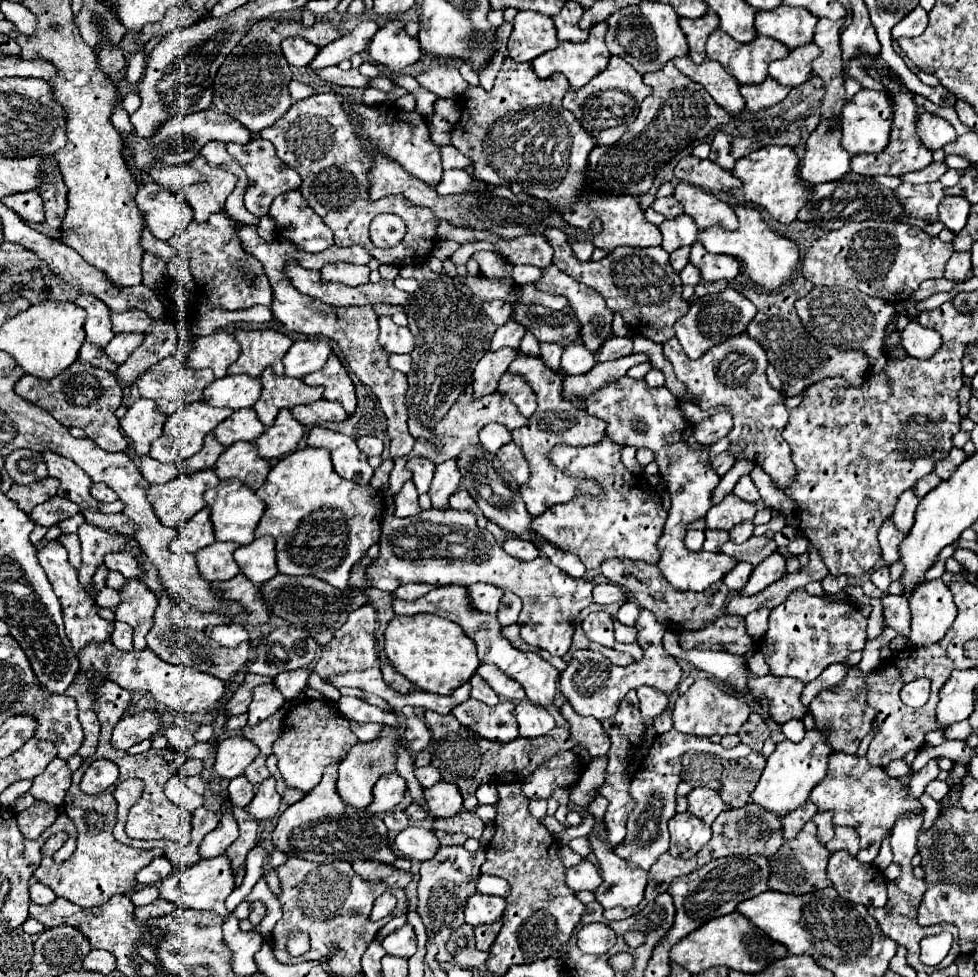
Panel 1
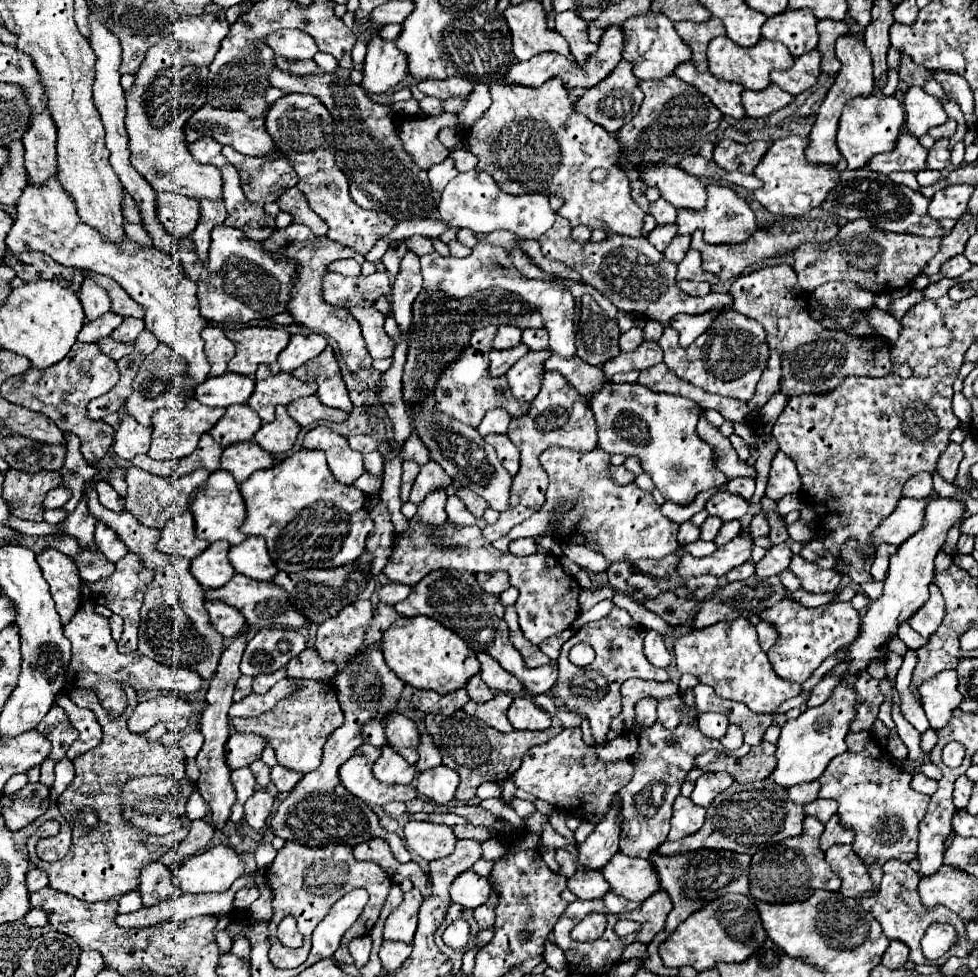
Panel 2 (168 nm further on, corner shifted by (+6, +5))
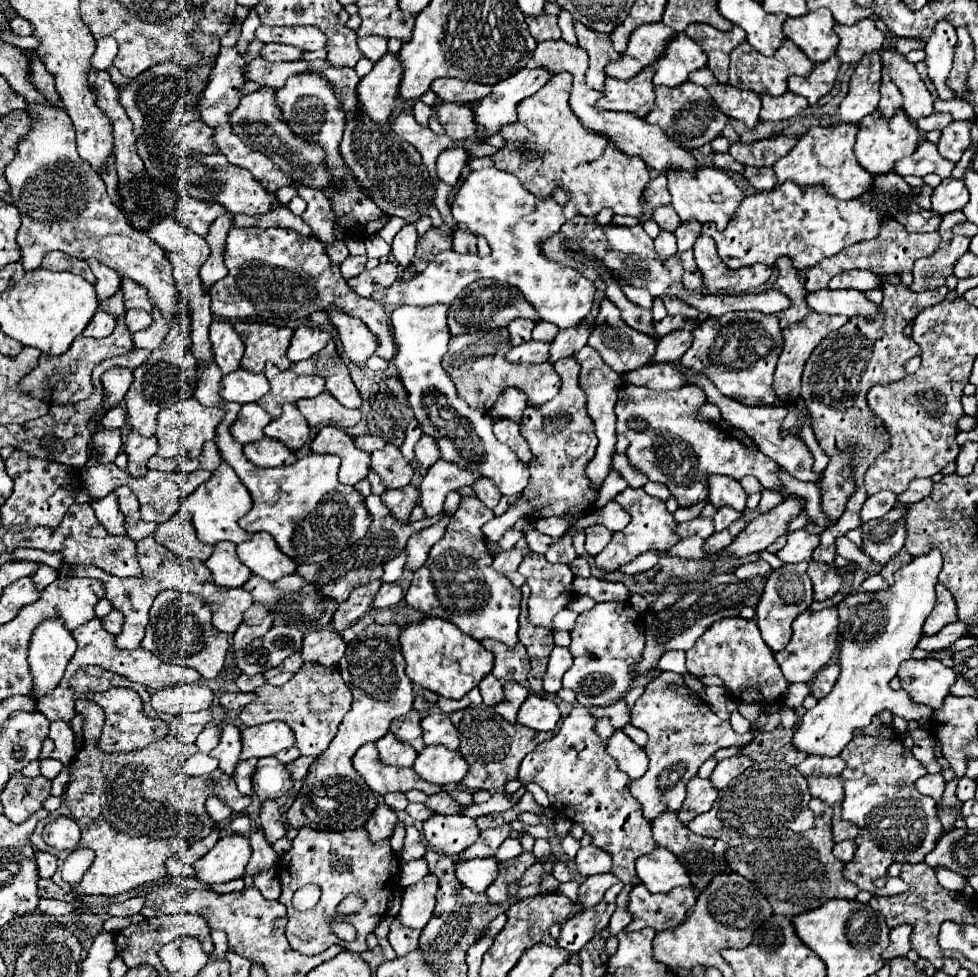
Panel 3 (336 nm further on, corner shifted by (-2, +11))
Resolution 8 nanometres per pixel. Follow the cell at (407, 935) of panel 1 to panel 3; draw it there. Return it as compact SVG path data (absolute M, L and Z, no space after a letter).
M426 875L422 881L406 887L402 895L402 909L398 913L400 923L412 929L424 929L436 905L436 889L438 879L434 875Z

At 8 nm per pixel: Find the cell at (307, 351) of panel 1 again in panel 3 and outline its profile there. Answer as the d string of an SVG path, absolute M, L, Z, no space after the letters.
M298 327L294 331L294 337L292 337L292 343L290 343L290 349L288 349L288 359L292 363L310 359L320 349L324 349L330 339L332 339L332 335L328 331L312 329L312 327Z

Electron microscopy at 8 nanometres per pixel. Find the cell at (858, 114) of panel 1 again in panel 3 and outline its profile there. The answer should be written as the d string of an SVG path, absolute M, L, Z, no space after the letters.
M896 109L894 117L884 117L880 113L876 115L868 115L864 117L864 121L860 121L860 129L856 135L856 145L854 145L854 153L858 157L858 163L872 175L880 175L880 173L888 173L894 169L894 163L902 157L910 157L916 147L918 147L918 129L914 127L912 121L908 121L908 117L904 117L904 109Z

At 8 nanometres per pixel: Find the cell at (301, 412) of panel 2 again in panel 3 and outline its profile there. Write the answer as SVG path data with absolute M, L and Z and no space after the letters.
M320 393L312 399L300 399L300 413L306 417L308 425L336 425L336 427L352 427L360 421L360 409L348 409L340 405L330 393Z

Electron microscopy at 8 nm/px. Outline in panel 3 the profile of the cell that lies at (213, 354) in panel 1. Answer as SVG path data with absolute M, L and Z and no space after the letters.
M212 321L210 325L210 343L214 361L222 369L222 375L240 367L244 353L244 343L228 321Z

